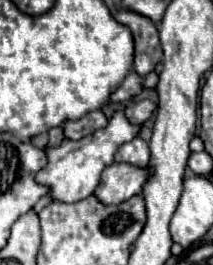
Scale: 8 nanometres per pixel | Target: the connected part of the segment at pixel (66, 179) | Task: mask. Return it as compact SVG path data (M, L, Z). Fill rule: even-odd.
M116 112L110 118L106 128L100 128L94 134L80 138L80 140L64 138L60 146L50 146L46 150L48 164L36 174L36 182L48 188L48 194L52 196L54 202L64 202L64 204L80 202L96 190L102 170L114 162L114 154L116 154L118 146L128 142L136 134L138 134L138 128L134 124L130 124L122 112Z

